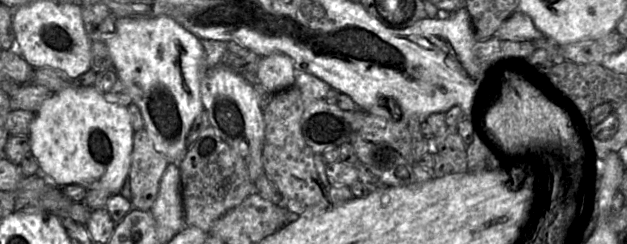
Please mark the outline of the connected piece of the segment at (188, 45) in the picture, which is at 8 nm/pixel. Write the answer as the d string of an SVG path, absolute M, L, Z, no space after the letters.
M116 16L112 37L105 42L113 62L113 69L126 85L133 103L142 114L145 129L155 148L169 163L178 163L187 150L187 135L195 117L204 110L200 88L208 69L202 40L168 16L125 17Z

